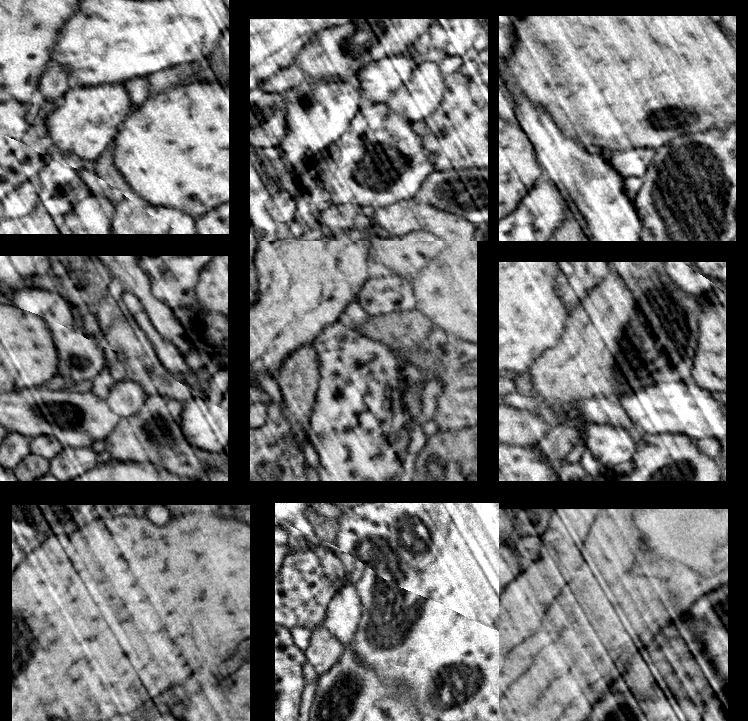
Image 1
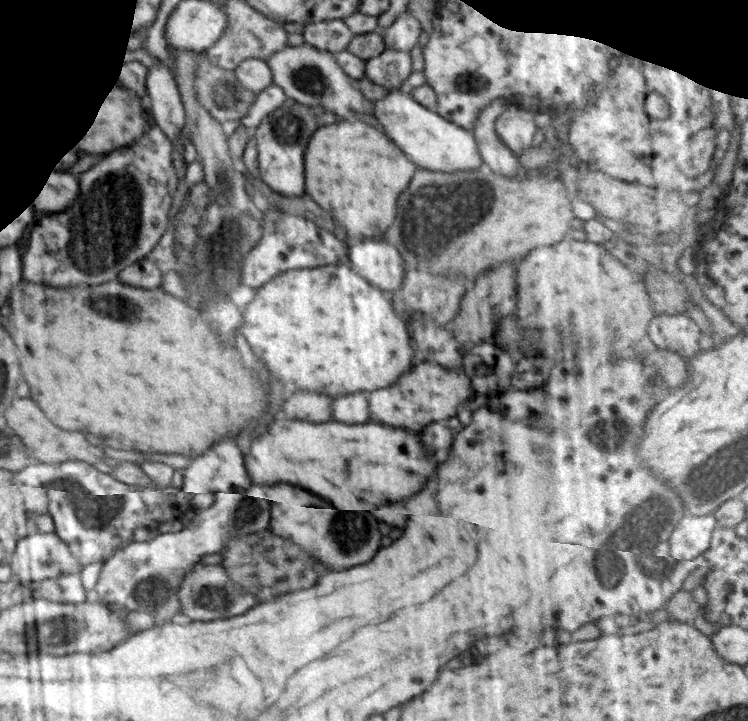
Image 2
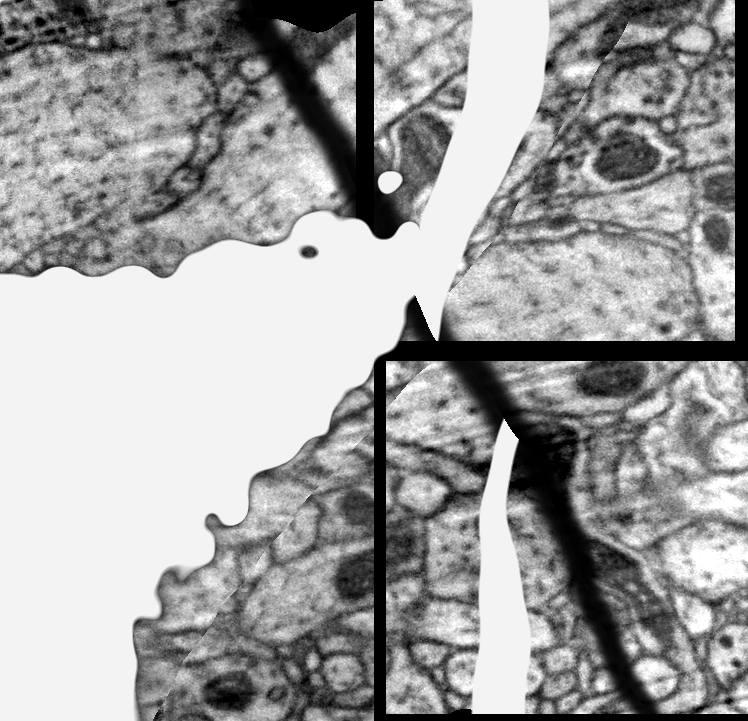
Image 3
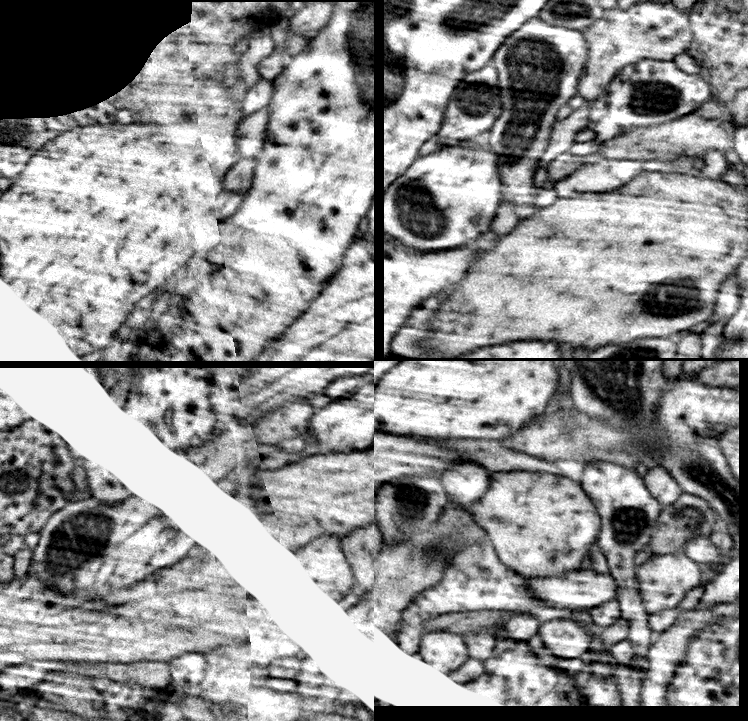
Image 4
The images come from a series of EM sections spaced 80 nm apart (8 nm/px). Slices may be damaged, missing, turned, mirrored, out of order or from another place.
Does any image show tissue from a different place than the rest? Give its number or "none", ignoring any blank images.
none

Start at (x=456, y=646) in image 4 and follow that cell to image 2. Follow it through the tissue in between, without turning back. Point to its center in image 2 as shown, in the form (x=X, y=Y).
(x=516, y=130)

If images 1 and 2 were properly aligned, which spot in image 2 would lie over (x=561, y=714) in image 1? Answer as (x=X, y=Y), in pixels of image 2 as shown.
(x=408, y=561)

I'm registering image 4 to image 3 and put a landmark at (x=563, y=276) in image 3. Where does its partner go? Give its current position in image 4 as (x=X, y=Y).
(x=630, y=215)

